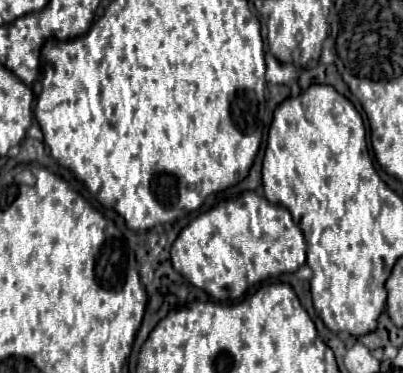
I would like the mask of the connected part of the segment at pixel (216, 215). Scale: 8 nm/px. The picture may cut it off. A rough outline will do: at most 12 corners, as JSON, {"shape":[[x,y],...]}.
{"shape":[[255,191],[199,213],[171,261],[217,301],[295,273],[305,239]]}

